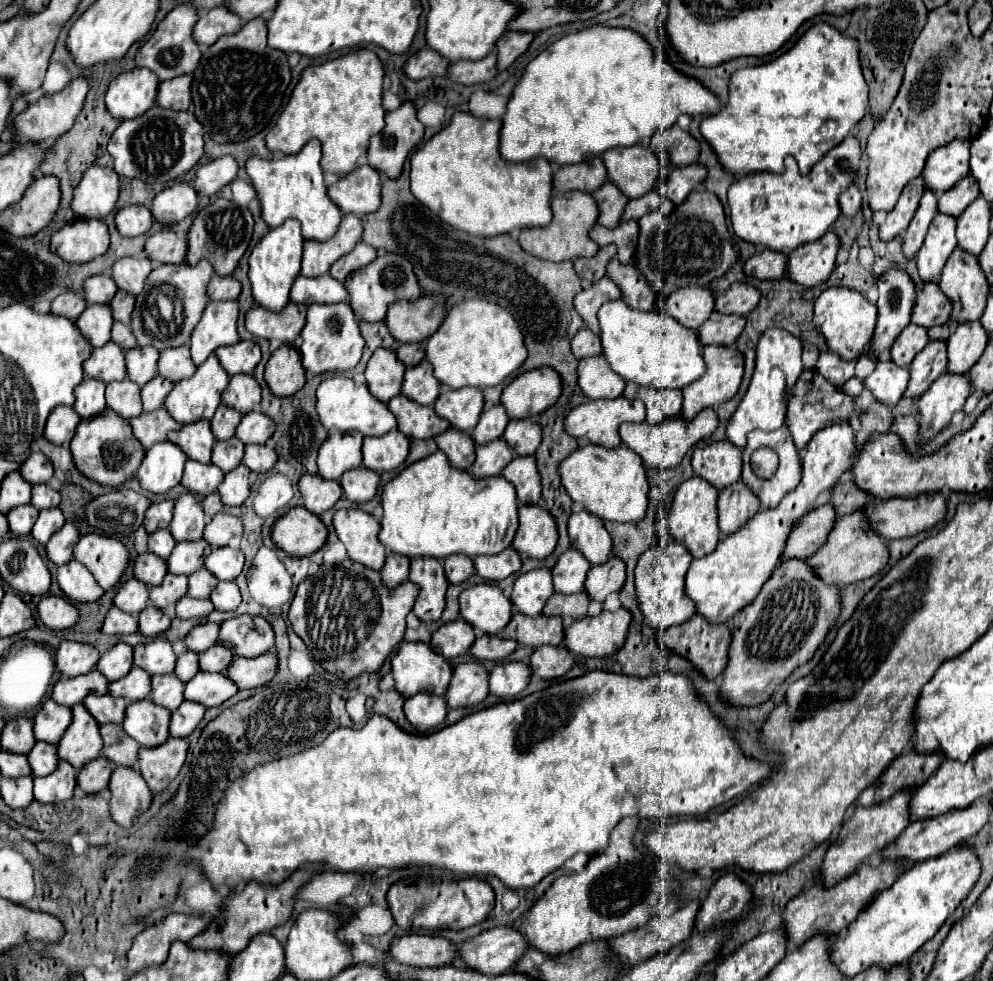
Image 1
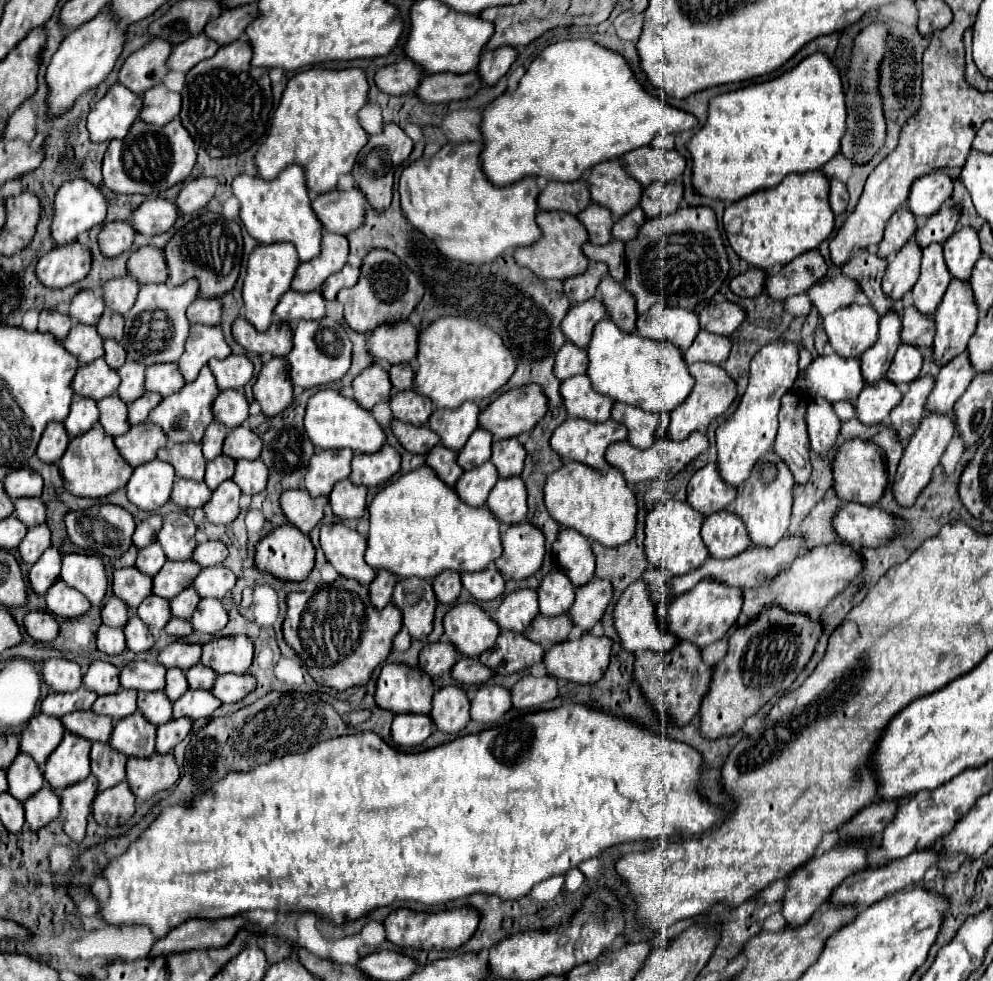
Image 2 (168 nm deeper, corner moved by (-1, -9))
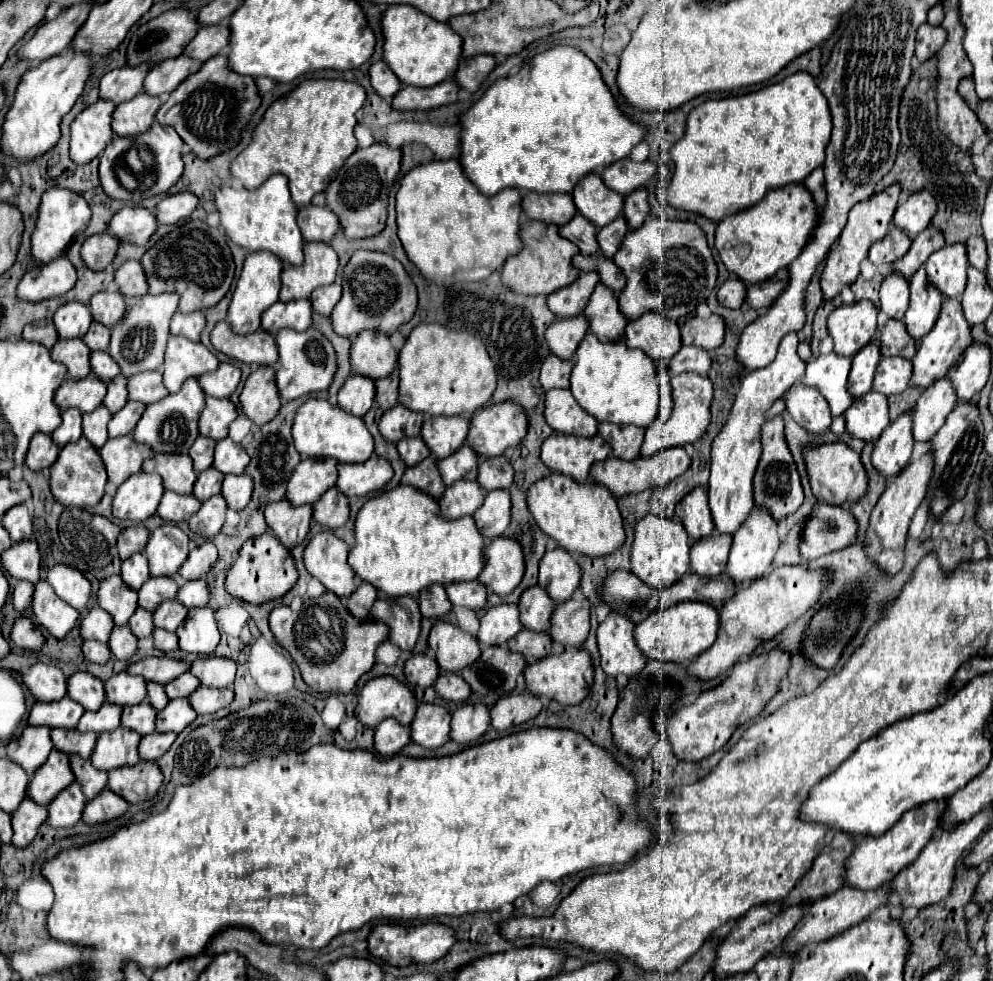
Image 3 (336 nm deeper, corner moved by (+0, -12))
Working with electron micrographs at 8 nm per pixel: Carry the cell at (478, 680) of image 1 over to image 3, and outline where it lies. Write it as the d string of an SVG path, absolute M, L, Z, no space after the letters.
M419 704L411 722L413 742L425 748L439 748L451 738L451 712L441 704Z

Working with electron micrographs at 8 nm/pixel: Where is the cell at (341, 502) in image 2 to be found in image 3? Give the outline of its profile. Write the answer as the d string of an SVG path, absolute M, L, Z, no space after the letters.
M337 488L327 490L313 506L313 518L331 530L343 526L349 520L349 498L345 498Z

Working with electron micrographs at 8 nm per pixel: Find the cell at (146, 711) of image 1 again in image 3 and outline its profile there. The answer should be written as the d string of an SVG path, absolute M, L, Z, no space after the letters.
M119 726L115 732L103 732L97 738L91 762L97 770L111 770L131 766L139 762L139 740L137 732Z

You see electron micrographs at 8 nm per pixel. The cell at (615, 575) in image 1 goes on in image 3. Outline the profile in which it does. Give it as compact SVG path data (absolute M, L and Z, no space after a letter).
M571 598L555 606L549 634L553 642L561 642L565 648L581 646L591 630L591 602L587 598Z

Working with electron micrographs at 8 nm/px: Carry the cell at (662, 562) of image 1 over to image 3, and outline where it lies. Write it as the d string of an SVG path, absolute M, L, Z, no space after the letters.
M609 612L609 616L599 624L597 630L597 644L601 652L601 666L607 676L635 676L639 674L647 658L643 652L639 652L639 646L633 638L635 626L625 616L615 616L615 612Z

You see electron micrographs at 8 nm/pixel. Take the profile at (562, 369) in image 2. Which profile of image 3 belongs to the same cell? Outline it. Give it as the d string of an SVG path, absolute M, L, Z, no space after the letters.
M553 354L547 356L547 360L541 366L541 386L545 390L551 388L569 388L569 378L571 378L571 368L573 368L573 360L559 360L559 356L555 358Z

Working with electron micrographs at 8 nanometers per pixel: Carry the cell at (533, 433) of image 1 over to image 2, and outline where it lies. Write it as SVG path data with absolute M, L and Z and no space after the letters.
M518 439L496 441L492 445L490 461L496 467L500 479L516 477L524 469L524 447L522 447L522 443Z

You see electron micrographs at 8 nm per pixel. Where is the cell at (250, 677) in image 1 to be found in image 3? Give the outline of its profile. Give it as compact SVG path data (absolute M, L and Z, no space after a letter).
M199 686L189 696L189 702L199 714L213 714L219 708L229 706L233 698L235 698L235 692L231 692L231 688L221 690L221 688L203 688L203 686Z

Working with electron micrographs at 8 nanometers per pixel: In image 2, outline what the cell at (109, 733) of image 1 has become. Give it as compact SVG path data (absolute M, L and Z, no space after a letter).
M92 745L90 749L90 771L98 779L98 791L104 791L116 783L124 781L126 757L112 753L106 745Z

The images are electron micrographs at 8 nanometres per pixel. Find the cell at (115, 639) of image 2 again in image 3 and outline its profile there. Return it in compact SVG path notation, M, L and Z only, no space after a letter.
M87 640L83 642L83 654L87 660L97 662L97 664L105 664L111 658L111 650L107 648L107 644L99 644L97 640Z

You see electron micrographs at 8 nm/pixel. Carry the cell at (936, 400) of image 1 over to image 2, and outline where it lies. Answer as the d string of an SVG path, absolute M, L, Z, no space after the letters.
M930 413L928 417L924 417L924 421L920 423L920 429L916 429L916 433L906 443L904 455L900 459L900 465L898 465L894 483L892 483L892 495L900 507L914 505L914 501L918 499L922 489L930 483L930 475L932 475L934 467L940 463L940 457L942 457L946 445L950 443L950 439L954 437L954 433L956 433L956 427L952 425L952 415Z

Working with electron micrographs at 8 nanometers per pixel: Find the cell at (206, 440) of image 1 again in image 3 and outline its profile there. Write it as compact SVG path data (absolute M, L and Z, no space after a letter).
M156 454L151 458L157 460L157 468L152 472L163 476L165 490L173 490L179 494L193 492L197 472L193 470L191 458L187 458L187 454Z

